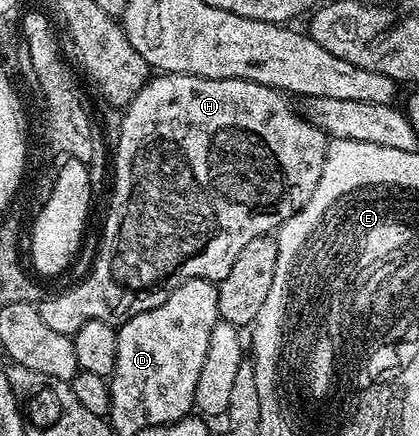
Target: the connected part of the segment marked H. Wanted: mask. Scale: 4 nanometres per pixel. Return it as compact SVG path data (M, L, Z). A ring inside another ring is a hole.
M158 74L150 78L128 106L124 108L125 116L121 119L121 136L117 139L117 156L113 159L113 196L109 199L109 216L105 219L105 232L101 235L101 248L93 259L93 268L82 283L53 295L50 299L42 298L39 310L43 321L47 321L47 329L55 329L55 333L73 336L87 321L103 321L120 325L139 313L147 313L147 309L155 309L155 305L163 305L167 297L180 283L192 279L208 279L219 281L231 273L231 265L235 265L235 257L255 237L276 232L282 223L299 213L307 201L315 193L319 185L319 177L323 173L325 155L329 152L330 140L324 131L320 131L314 123L309 122L304 114L289 108L284 94L275 87L268 87L246 79L204 79L198 75Z

